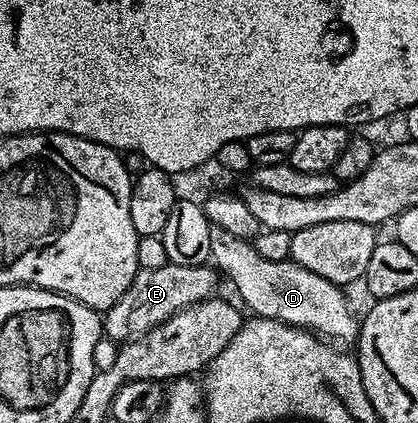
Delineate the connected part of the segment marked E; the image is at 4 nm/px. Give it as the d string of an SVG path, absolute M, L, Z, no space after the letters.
M164 264L159 270L142 268L135 274L131 286L111 306L103 316L103 332L116 342L133 340L137 336L147 334L155 326L167 322L179 310L201 300L210 299L217 288L219 276L212 267L200 264L199 266L179 266L178 264Z

